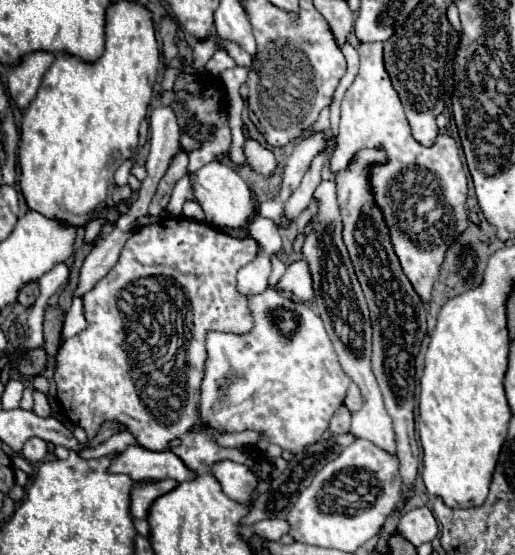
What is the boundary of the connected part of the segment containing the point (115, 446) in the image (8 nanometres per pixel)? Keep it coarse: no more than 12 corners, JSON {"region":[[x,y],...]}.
{"region":[[118,432],[100,446],[80,452],[102,458],[136,444],[130,432]]}

